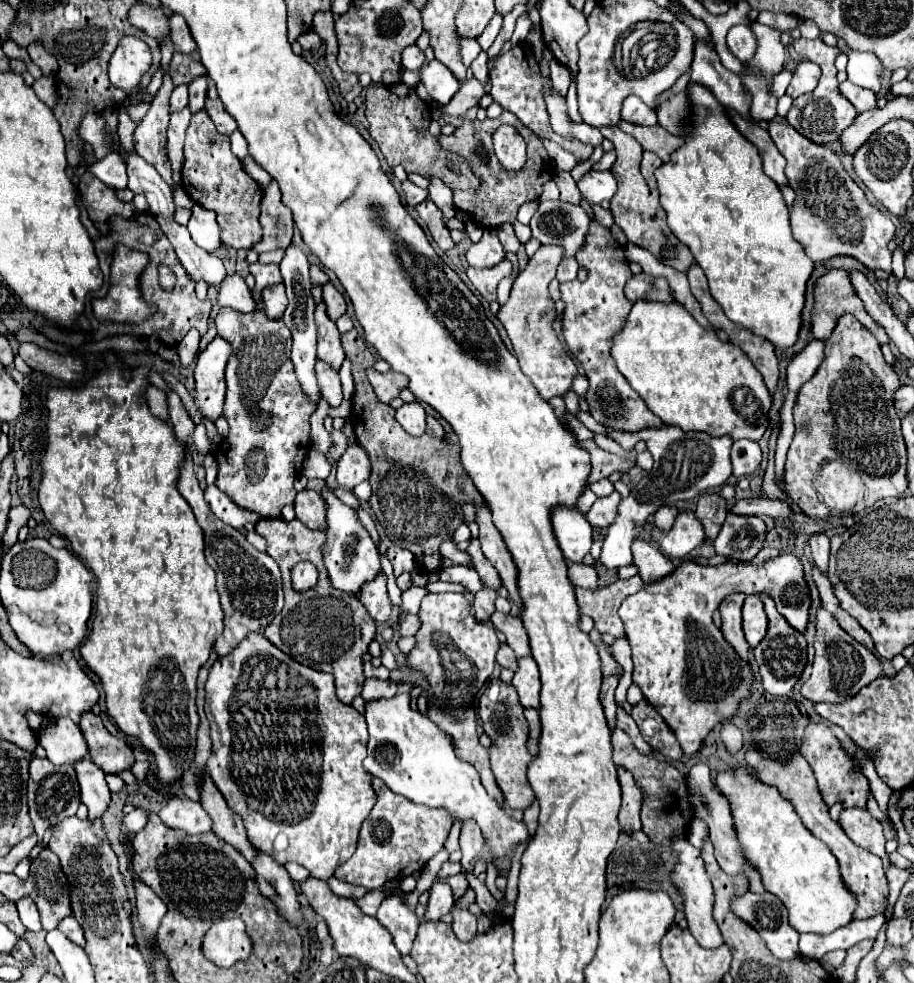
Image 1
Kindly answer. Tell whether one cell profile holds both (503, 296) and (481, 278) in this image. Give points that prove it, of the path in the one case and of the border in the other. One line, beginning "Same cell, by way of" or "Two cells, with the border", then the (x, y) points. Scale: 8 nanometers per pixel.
Two cells, with the border (497, 301), (497, 286), (499, 285), (499, 282), (502, 279), (511, 275)

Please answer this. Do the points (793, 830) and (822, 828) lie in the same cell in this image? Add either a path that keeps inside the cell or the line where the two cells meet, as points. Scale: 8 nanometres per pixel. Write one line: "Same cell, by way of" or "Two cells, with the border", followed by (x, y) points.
Two cells, with the border (780, 793), (782, 797), (785, 797), (792, 803), (806, 829), (809, 829), (814, 837), (817, 837), (828, 846), (828, 849), (836, 857), (839, 864)

